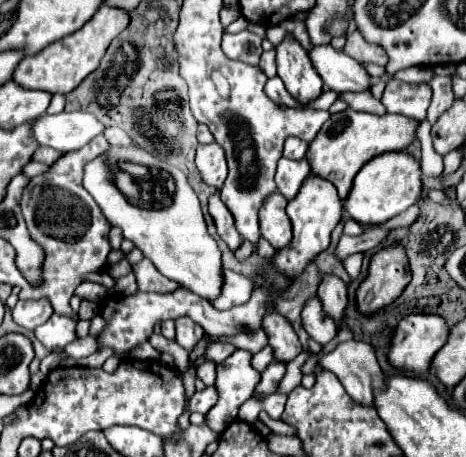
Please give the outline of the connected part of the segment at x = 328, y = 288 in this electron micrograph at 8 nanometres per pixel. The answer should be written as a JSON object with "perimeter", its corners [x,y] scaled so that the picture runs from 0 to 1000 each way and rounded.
{"perimeter":[[[708,597],[708,602],[700,602],[700,606],[687,615],[682,650],[687,650],[700,685],[717,694],[721,711],[730,711],[734,685],[738,685],[738,672],[742,672],[742,659],[747,659],[742,619],[738,619],[730,606],[721,606],[721,602]]]}

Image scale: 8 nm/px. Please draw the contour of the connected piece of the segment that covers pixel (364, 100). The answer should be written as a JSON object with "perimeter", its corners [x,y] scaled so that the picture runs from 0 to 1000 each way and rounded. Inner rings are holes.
{"perimeter":[[[734,204],[725,217],[742,221],[747,234],[764,239],[764,243],[794,243],[794,247],[807,247],[807,252],[828,249],[828,236],[815,221],[807,221],[794,204]]]}

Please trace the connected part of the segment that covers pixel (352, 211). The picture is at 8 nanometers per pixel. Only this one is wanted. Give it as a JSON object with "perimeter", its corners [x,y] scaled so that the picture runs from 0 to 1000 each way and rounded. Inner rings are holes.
{"perimeter":[[[833,330],[811,344],[798,344],[781,361],[781,370],[768,374],[760,392],[760,409],[738,444],[738,462],[755,479],[785,492],[824,488],[871,462],[880,449],[888,449],[901,435],[901,422],[906,422],[901,352],[876,330]]]}

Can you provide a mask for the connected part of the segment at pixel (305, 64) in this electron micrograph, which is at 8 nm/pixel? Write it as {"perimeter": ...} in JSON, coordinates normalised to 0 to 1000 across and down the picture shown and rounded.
{"perimeter":[[[614,72],[588,107],[597,168],[609,177],[622,208],[648,225],[678,217],[691,204],[691,177],[639,85],[627,72]]]}

